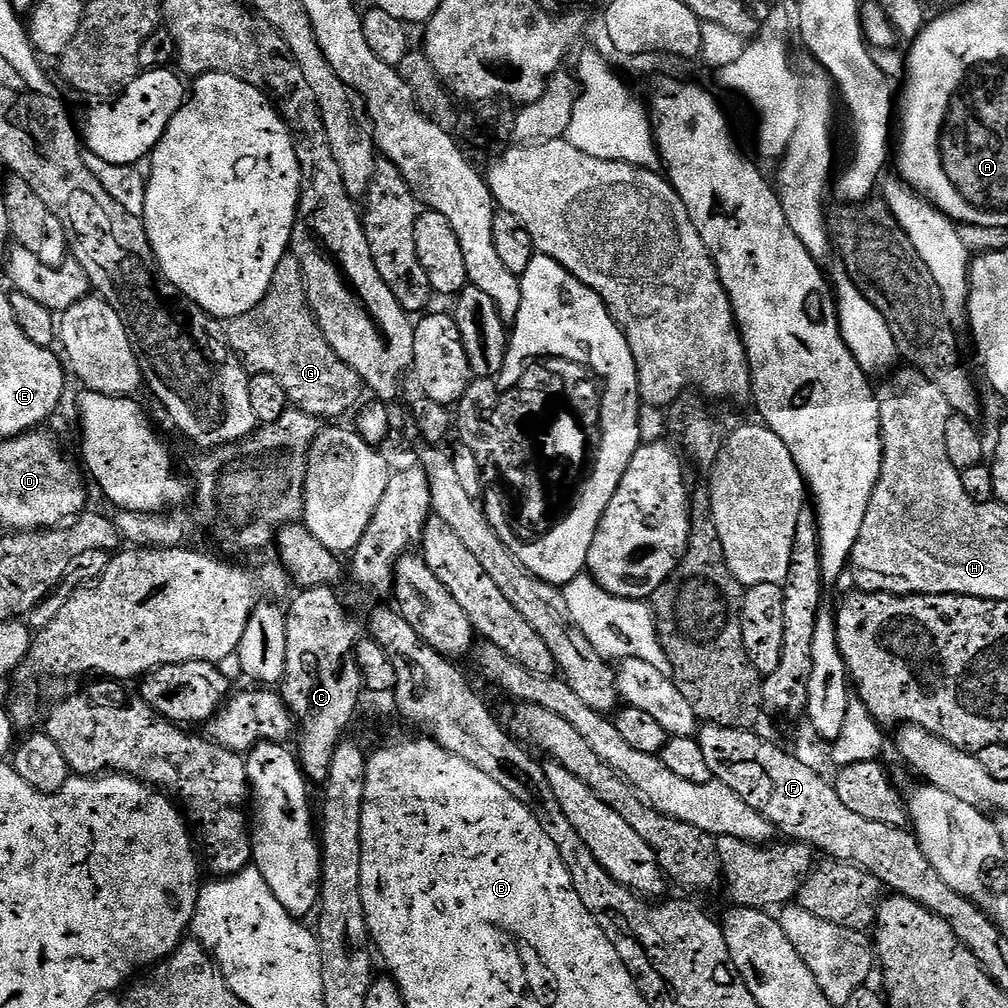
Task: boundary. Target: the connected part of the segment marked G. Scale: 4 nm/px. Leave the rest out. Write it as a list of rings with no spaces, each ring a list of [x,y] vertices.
[[[291,252],[278,262],[266,298],[225,327],[228,347],[248,375],[270,373],[282,385],[289,403],[319,420],[351,413],[362,400],[364,387],[354,369],[330,349],[308,304],[301,263]]]

